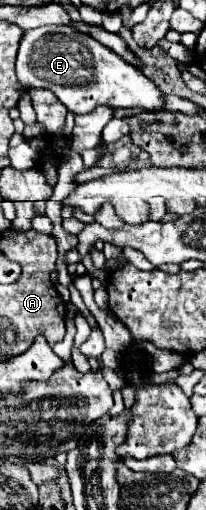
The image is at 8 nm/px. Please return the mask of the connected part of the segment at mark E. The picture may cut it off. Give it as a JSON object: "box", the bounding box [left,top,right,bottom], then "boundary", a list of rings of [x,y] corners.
{"box":[16,25,166,113],"boundary":[[[44,25],[24,33],[18,49],[16,75],[24,89],[50,89],[72,113],[90,113],[96,105],[110,105],[114,109],[138,107],[146,111],[162,111],[166,105],[160,87],[140,69],[90,35],[64,25]]]}

